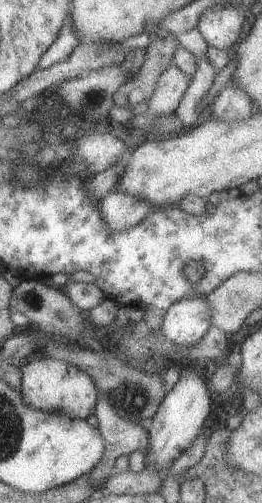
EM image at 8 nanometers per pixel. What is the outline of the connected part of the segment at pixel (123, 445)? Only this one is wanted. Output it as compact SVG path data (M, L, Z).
M97 390L97 401L94 407L94 415L97 419L97 425L105 449L103 449L103 457L101 463L113 463L113 459L119 455L129 455L137 449L142 450L147 455L148 439L147 432L137 423L125 421L117 415L117 411L113 409L111 401L107 401L107 397Z

